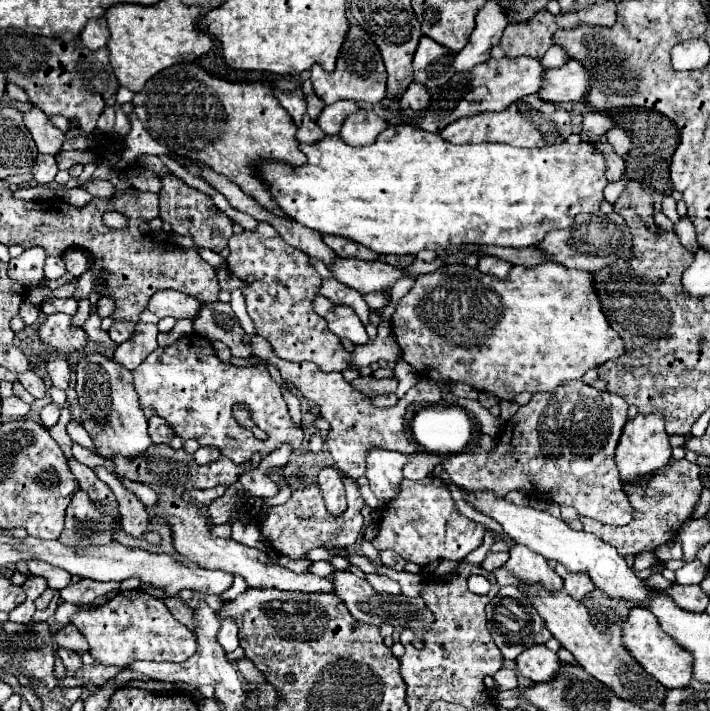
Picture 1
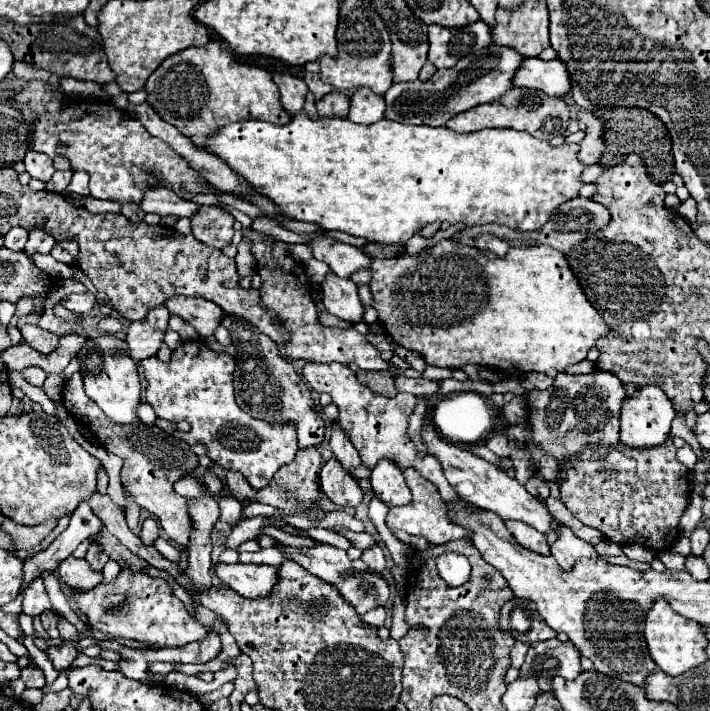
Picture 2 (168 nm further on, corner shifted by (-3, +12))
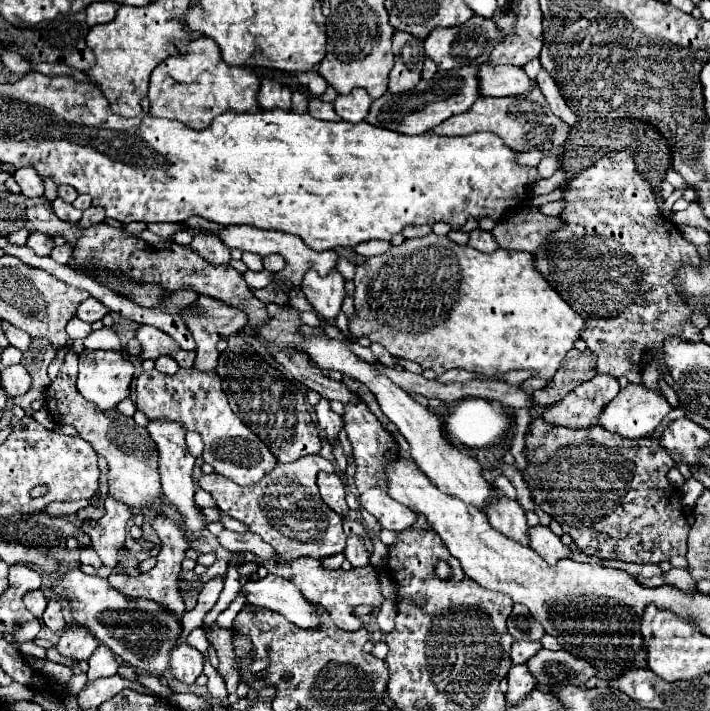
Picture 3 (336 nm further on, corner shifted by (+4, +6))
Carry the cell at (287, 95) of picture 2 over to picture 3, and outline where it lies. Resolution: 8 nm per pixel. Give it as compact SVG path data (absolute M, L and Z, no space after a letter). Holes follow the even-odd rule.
M264 78L264 80L260 80L258 104L264 110L272 110L272 108L290 110L290 100L292 100L292 92L286 86L280 86L273 79Z

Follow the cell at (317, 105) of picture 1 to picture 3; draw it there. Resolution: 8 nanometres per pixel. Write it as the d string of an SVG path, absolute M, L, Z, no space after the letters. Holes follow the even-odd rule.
M310 70L310 72L300 72L300 74L296 74L298 76L298 80L300 80L300 84L302 86L306 86L308 90L310 90L310 94L314 94L314 96L322 96L324 94L324 90L326 90L326 82L324 82L324 78L316 72L316 70Z

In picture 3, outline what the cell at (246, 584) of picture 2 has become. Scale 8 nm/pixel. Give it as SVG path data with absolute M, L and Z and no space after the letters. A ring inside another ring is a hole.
M268 574L262 580L248 580L244 582L242 592L246 594L248 604L274 610L304 630L320 628L320 618L314 606L304 598L298 586L280 576Z

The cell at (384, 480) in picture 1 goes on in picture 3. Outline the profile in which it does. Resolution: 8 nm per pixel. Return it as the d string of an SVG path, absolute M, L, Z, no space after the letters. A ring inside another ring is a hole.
M366 490L360 496L360 504L370 512L384 530L402 532L416 522L416 512L408 510L404 504L394 502L384 490Z

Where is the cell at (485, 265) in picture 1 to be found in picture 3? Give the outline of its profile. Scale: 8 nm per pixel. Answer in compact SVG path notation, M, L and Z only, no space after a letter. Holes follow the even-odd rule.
M476 228L476 230L470 232L470 242L468 244L472 248L480 250L480 252L494 252L494 250L498 250L498 244L492 238L492 234L486 232L486 230L482 230L482 228Z

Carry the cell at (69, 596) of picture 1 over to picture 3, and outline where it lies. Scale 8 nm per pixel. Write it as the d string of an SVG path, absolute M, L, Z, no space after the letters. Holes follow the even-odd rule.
M112 496L104 502L104 516L98 520L98 526L90 526L90 522L82 522L82 530L92 540L92 550L98 552L104 566L116 566L118 548L126 540L128 520L132 518L132 508L116 502Z

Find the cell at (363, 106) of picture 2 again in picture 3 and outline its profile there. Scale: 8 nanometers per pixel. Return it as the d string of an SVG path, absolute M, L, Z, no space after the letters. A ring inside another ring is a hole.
M356 88L346 96L336 96L334 110L342 120L356 124L366 118L370 104L372 104L372 98L362 88Z

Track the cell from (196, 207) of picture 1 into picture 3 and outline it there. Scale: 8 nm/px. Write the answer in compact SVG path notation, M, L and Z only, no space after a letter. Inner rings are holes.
M196 234L190 248L200 254L206 262L212 262L214 266L226 266L230 264L230 250L220 242L220 238L212 234Z

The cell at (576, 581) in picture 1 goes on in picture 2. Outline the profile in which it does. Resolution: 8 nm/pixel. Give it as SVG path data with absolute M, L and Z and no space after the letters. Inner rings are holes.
M565 526L559 532L557 542L551 544L551 554L563 570L571 570L575 562L581 558L593 558L593 560L601 558L589 542L583 542L571 532L571 528L565 528Z

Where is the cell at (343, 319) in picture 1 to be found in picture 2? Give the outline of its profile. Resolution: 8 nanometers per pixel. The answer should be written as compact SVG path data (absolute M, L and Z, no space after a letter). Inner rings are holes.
M333 272L327 274L327 278L321 282L323 288L323 306L329 314L349 320L349 322L361 322L363 320L363 304L357 294L357 286L349 278L339 278Z

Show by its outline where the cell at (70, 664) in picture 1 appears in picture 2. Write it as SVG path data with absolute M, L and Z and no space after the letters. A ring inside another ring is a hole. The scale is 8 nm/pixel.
M59 616L59 632L61 632L61 638L63 638L65 642L75 642L75 638L77 638L75 626L69 624L69 622L67 622L65 618L61 618L61 616Z

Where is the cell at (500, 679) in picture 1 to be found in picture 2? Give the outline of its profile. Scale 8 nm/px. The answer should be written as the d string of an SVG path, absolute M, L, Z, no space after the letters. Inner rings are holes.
M517 642L513 648L511 648L511 666L513 668L521 668L523 660L525 660L525 654L527 654L527 644L523 642Z

